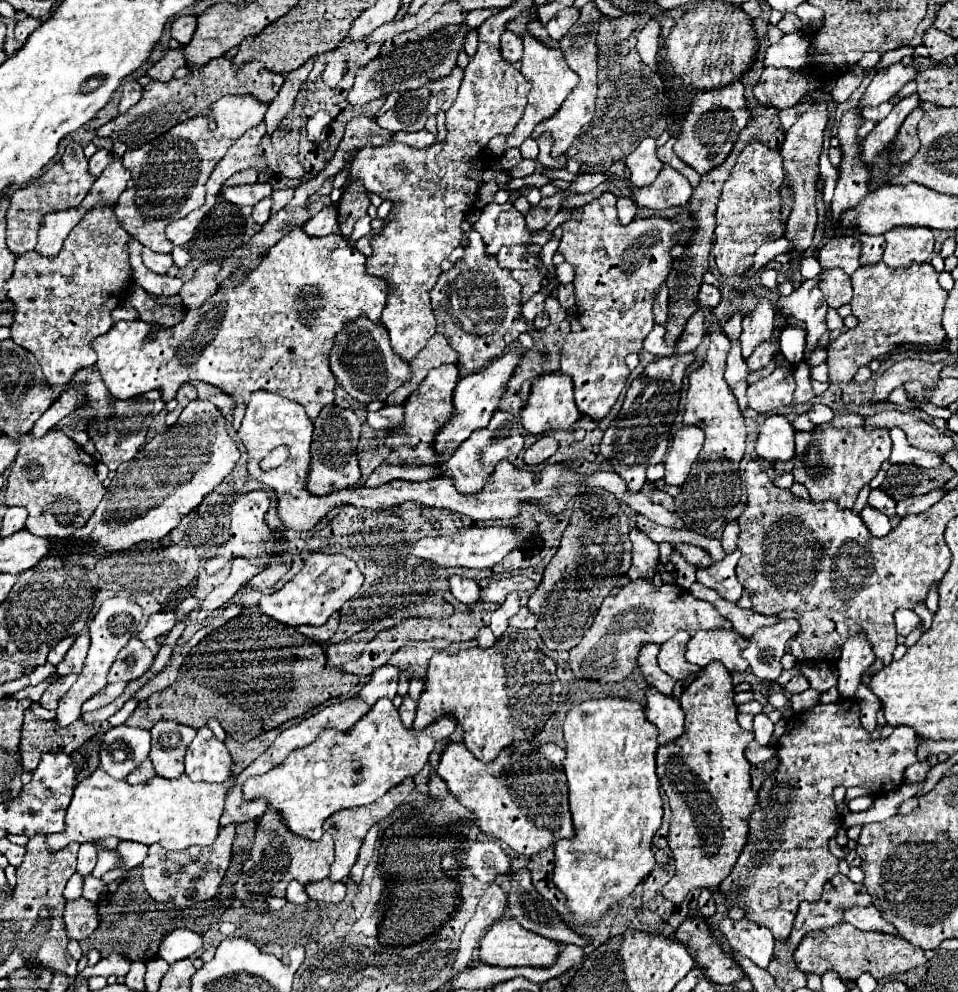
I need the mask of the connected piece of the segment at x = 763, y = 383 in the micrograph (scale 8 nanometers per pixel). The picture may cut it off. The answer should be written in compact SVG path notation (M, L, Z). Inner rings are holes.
M781 365L769 377L763 377L757 383L749 385L747 389L749 407L761 415L767 415L769 411L775 411L779 407L793 407L795 405L793 393L797 387L793 373L795 367Z

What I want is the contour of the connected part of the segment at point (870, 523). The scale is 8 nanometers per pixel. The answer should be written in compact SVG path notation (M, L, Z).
M869 505L861 511L861 519L863 519L865 527L871 531L871 535L881 535L881 537L885 537L885 535L891 531L889 517L883 515L881 511L869 507Z

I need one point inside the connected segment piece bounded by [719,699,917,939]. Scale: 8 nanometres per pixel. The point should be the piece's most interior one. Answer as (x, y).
(786, 860)

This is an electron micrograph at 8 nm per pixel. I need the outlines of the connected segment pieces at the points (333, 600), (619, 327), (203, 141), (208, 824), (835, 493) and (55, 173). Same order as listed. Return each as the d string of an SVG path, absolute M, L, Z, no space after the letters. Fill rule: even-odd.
M311 553L305 561L305 567L283 585L283 589L263 595L259 609L261 613L273 617L275 621L299 627L299 625L323 625L335 611L343 607L345 601L355 597L359 587L363 585L363 575L357 569L355 561L345 555L325 555L325 553Z
M603 193L593 203L571 209L581 215L581 221L569 219L563 223L563 237L559 243L559 253L563 253L565 261L575 267L575 295L577 295L577 319L583 325L581 333L571 333L565 339L561 349L561 373L569 375L575 385L575 403L581 413L589 415L593 421L601 421L607 417L617 397L621 395L625 381L629 377L629 369L625 365L625 357L629 353L639 353L643 339L651 333L653 319L653 299L659 287L667 281L673 269L671 247L681 241L683 227L679 223L671 223L663 217L651 219L635 219L629 225L621 225L617 221L615 195Z
M225 95L217 101L217 127L209 131L207 117L193 117L171 131L159 135L157 139L127 151L121 163L131 171L135 185L127 189L115 207L115 215L121 225L145 247L157 253L171 253L173 243L165 235L165 227L199 209L205 203L205 185L213 167L223 159L225 151L239 139L245 131L259 125L267 111L267 103L257 101L255 97L235 97ZM169 135L173 139L169 139ZM183 137L183 139L181 139Z
M103 769L75 787L75 795L65 815L65 831L47 835L49 851L59 851L69 843L97 843L99 839L117 837L119 841L137 841L143 845L159 843L169 851L181 851L193 845L207 847L219 835L219 817L223 799L235 783L235 771L221 785L193 783L187 775L177 779L153 777L147 783L129 785L125 779L113 779Z
M837 413L831 425L819 425L813 433L795 433L795 467L793 477L805 485L811 501L835 501L843 509L851 509L859 491L879 473L883 461L889 459L889 431L863 429L865 417Z
M69 143L65 155L61 157L59 163L55 163L55 167L49 167L41 177L33 179L29 185L13 191L11 205L7 211L7 245L9 245L9 249L15 255L33 251L35 243L37 243L37 229L39 229L43 215L77 207L85 199L85 195L89 193L93 183L95 183L95 179L93 179L93 175L89 175L87 157L83 155L83 147L77 143Z

